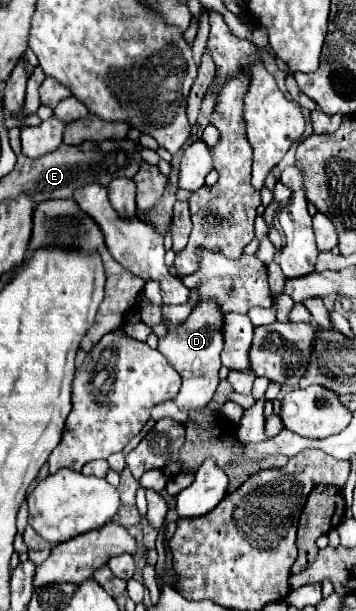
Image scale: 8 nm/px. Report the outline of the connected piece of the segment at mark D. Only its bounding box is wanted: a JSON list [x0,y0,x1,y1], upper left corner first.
[151,299,225,425]

